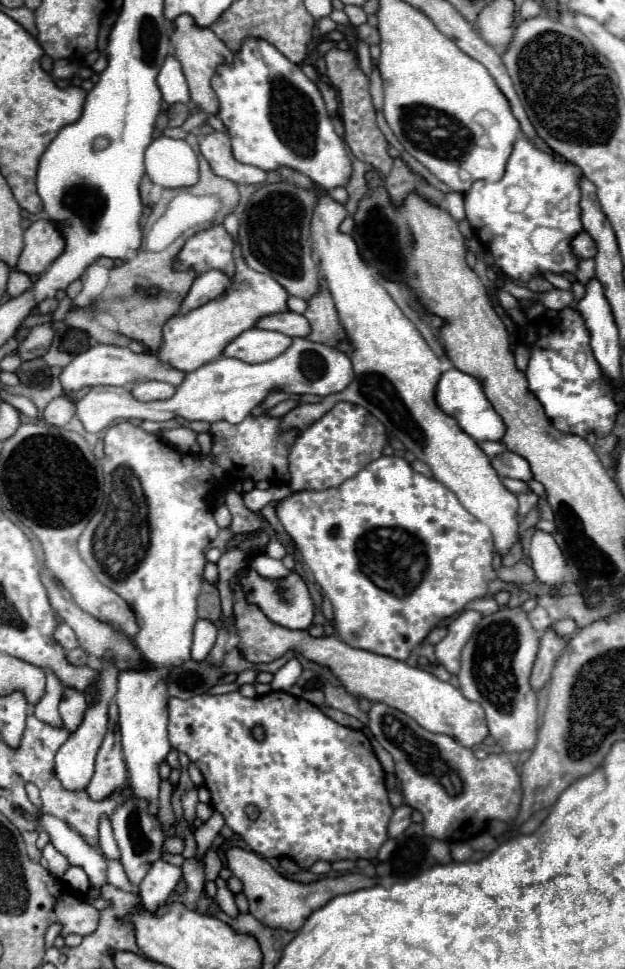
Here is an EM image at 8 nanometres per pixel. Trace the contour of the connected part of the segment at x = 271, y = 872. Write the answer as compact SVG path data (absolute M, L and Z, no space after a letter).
M240 847L226 849L226 861L228 861L228 869L232 871L232 875L238 877L244 885L242 891L248 897L250 913L266 927L284 929L284 931L298 931L304 925L304 921L308 919L308 915L312 911L320 909L332 897L342 895L342 893L352 893L358 889L366 889L366 887L374 887L378 883L376 877L366 877L362 873L328 877L328 879L320 879L314 883L298 883L298 881L282 877L264 857L252 853L252 851L240 849Z

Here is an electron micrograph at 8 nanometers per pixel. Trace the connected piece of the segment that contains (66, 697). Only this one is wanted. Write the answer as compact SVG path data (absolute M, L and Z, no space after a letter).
M66 687L66 689L64 689L64 695L62 695L62 701L60 701L62 725L64 725L68 731L74 731L74 729L80 725L86 707L88 707L86 697L84 697L78 689Z

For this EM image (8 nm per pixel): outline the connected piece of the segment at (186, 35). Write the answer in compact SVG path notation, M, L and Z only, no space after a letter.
M178 15L172 21L172 29L170 29L170 41L174 47L174 57L180 61L182 71L188 79L188 87L190 87L190 99L204 109L206 113L216 113L218 109L218 101L214 97L214 91L210 87L210 79L216 71L216 67L220 63L230 63L232 61L232 51L220 43L220 39L216 39L216 35L208 29L208 27L198 27L194 23L194 19L190 15Z

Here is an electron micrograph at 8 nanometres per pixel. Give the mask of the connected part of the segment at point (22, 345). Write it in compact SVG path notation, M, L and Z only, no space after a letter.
M46 323L46 325L36 325L30 329L28 337L24 341L18 343L18 355L28 361L28 359L36 359L36 357L42 357L50 343L52 343L52 337L54 337L54 329Z

